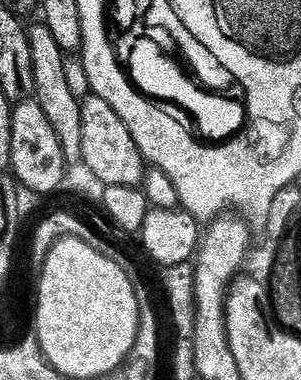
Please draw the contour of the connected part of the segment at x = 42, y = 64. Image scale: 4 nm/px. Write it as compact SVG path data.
M38 22L35 28L29 29L30 45L32 46L32 74L34 75L34 100L41 107L44 116L52 125L60 140L61 150L67 161L74 162L80 160L83 156L83 138L81 137L81 117L82 105L81 101L72 94L69 89L68 82L71 80L71 73L66 73L67 57L60 50L60 46L56 46L56 38L52 38L52 30L48 30L45 23Z

